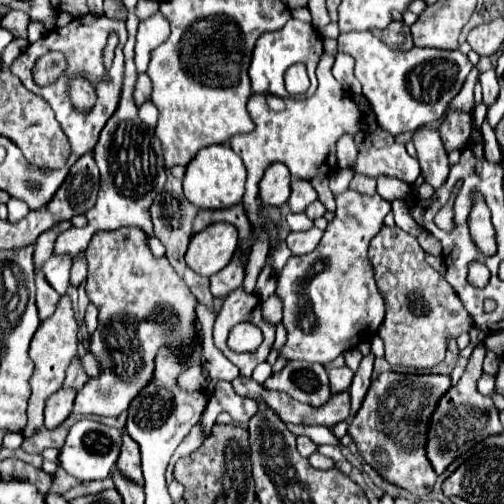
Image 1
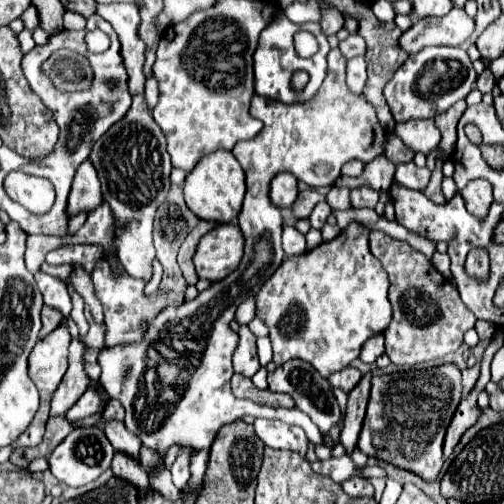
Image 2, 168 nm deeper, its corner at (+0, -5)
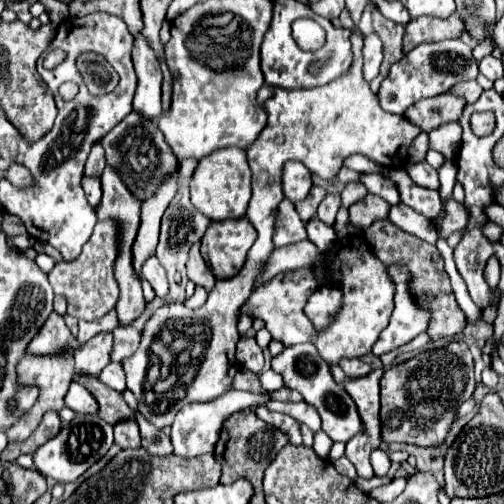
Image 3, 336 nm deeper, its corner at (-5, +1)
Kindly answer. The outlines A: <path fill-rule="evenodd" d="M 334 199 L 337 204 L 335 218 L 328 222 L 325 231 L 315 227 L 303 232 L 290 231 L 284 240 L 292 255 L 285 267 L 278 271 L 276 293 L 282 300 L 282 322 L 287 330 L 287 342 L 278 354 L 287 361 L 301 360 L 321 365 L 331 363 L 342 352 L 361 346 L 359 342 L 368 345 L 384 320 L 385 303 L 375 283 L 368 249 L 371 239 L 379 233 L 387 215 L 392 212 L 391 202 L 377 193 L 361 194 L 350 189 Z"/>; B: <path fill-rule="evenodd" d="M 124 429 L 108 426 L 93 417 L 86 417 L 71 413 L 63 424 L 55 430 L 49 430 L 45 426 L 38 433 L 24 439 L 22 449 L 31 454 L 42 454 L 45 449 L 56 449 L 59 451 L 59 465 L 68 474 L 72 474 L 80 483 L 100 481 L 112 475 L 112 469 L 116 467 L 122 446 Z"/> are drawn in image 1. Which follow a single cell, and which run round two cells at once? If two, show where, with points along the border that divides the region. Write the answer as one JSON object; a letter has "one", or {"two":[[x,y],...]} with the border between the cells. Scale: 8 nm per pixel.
{"A":{"two":[[323,231],[318,243],[308,253],[292,255]]},"B":{"two":[[86,417],[77,421],[68,430],[60,451]]}}

